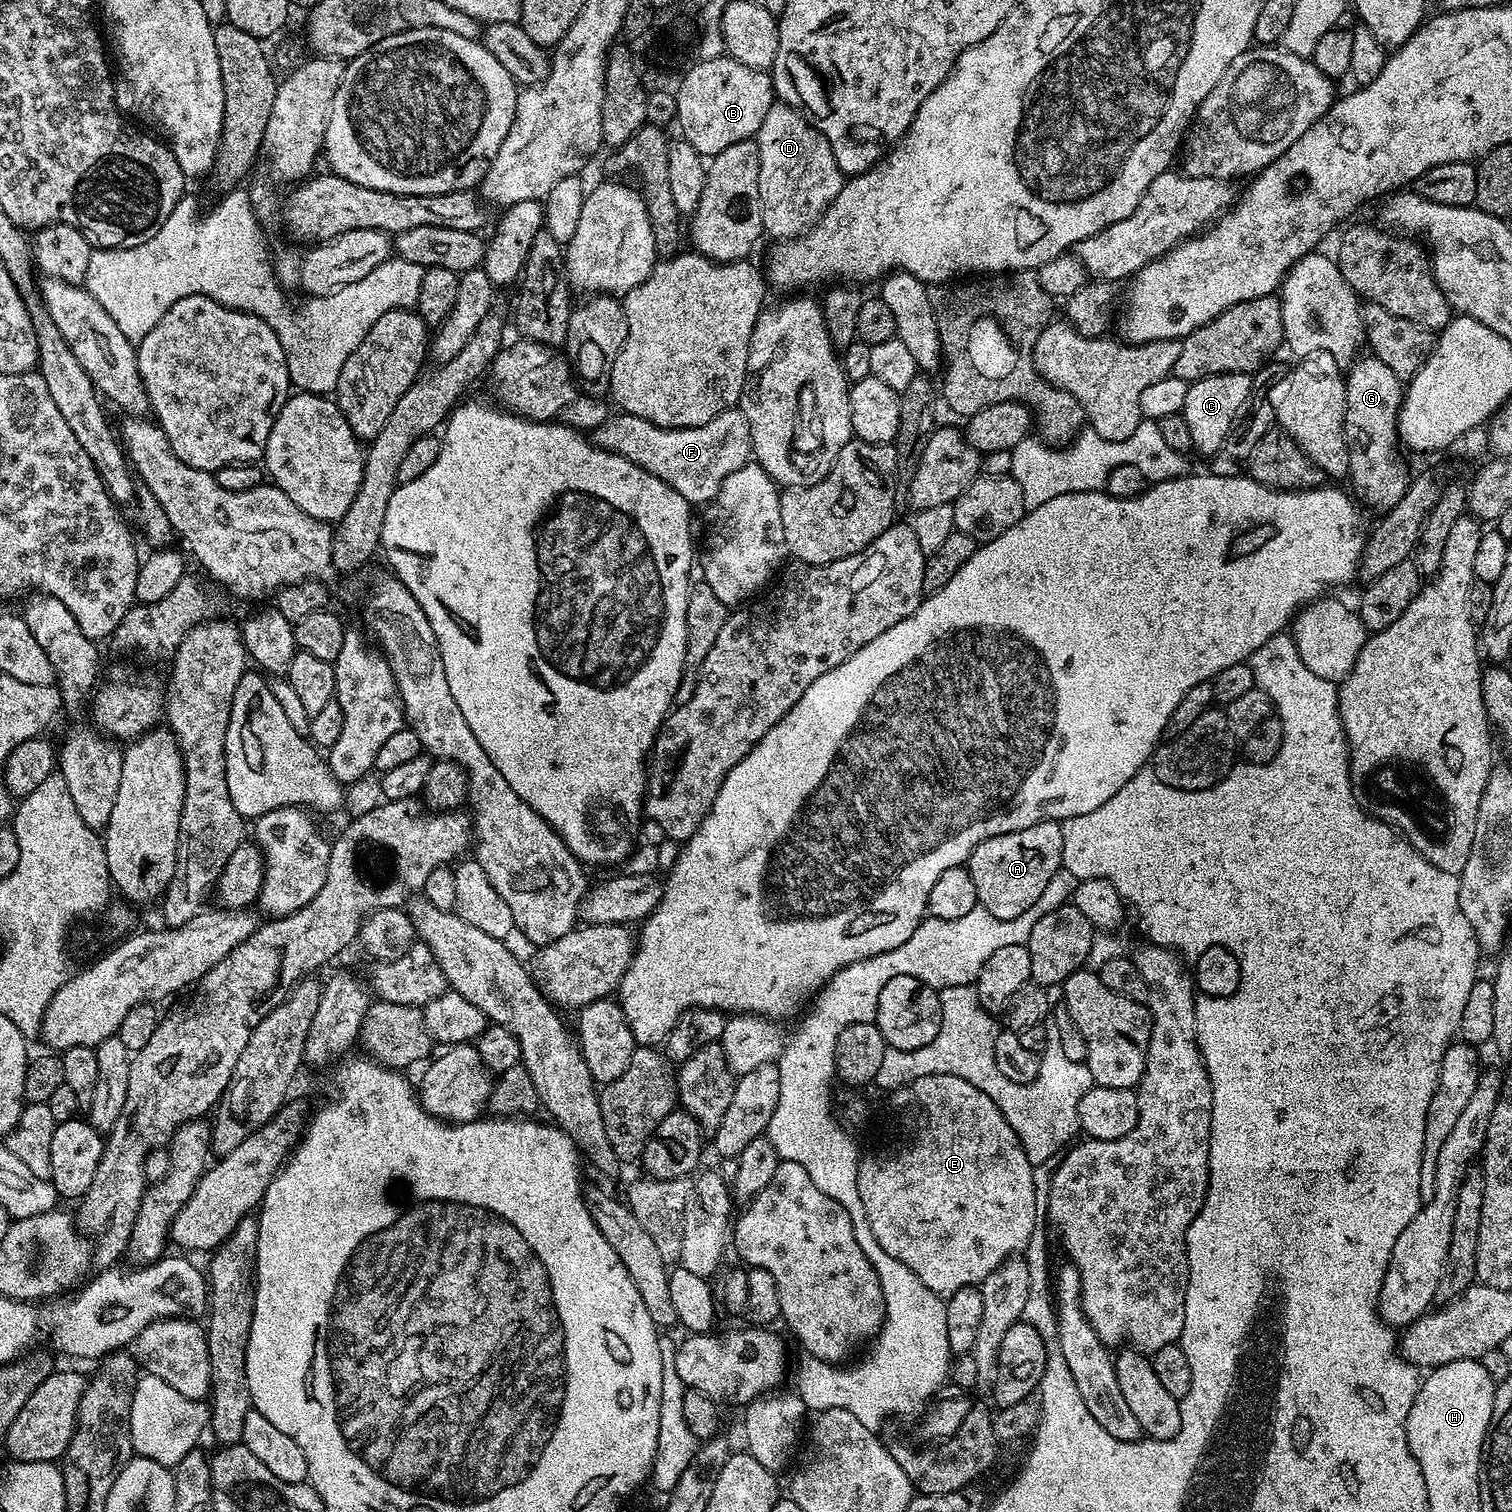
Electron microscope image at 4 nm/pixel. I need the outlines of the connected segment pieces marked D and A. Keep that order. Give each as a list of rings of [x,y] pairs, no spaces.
[[[774,102],[770,106],[770,114],[766,114],[766,122],[754,137],[758,146],[758,198],[762,210],[762,226],[773,241],[792,240],[803,236],[838,198],[846,179],[834,158],[834,150],[830,150],[830,142],[817,130],[812,121],[804,115],[799,107],[783,102]]]
[[[1043,820],[1034,826],[1026,826],[1026,830],[1013,830],[1010,834],[986,838],[986,842],[970,854],[966,865],[970,878],[974,880],[977,905],[999,920],[1026,914],[1026,910],[1042,898],[1046,882],[1061,871],[1061,858],[1062,830],[1055,820]]]

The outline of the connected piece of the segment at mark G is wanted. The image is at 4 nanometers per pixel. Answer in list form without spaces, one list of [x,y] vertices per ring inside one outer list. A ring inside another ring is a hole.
[[[1371,354],[1364,355],[1352,361],[1344,378],[1347,479],[1352,480],[1351,491],[1361,505],[1369,504],[1377,508],[1377,513],[1383,514],[1393,508],[1402,494],[1406,494],[1410,483],[1410,471],[1400,461],[1401,449],[1398,447],[1400,408],[1404,404],[1405,385],[1394,374],[1394,370],[1386,366],[1386,362]]]

